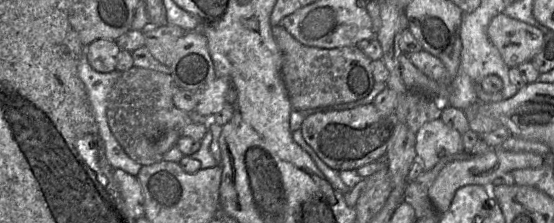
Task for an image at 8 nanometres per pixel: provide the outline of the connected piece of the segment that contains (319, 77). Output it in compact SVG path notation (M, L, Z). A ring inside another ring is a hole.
M281 25L273 27L272 34L282 53L281 73L293 110L302 112L351 103L372 91L375 85L372 60L357 46L334 49L306 46Z

